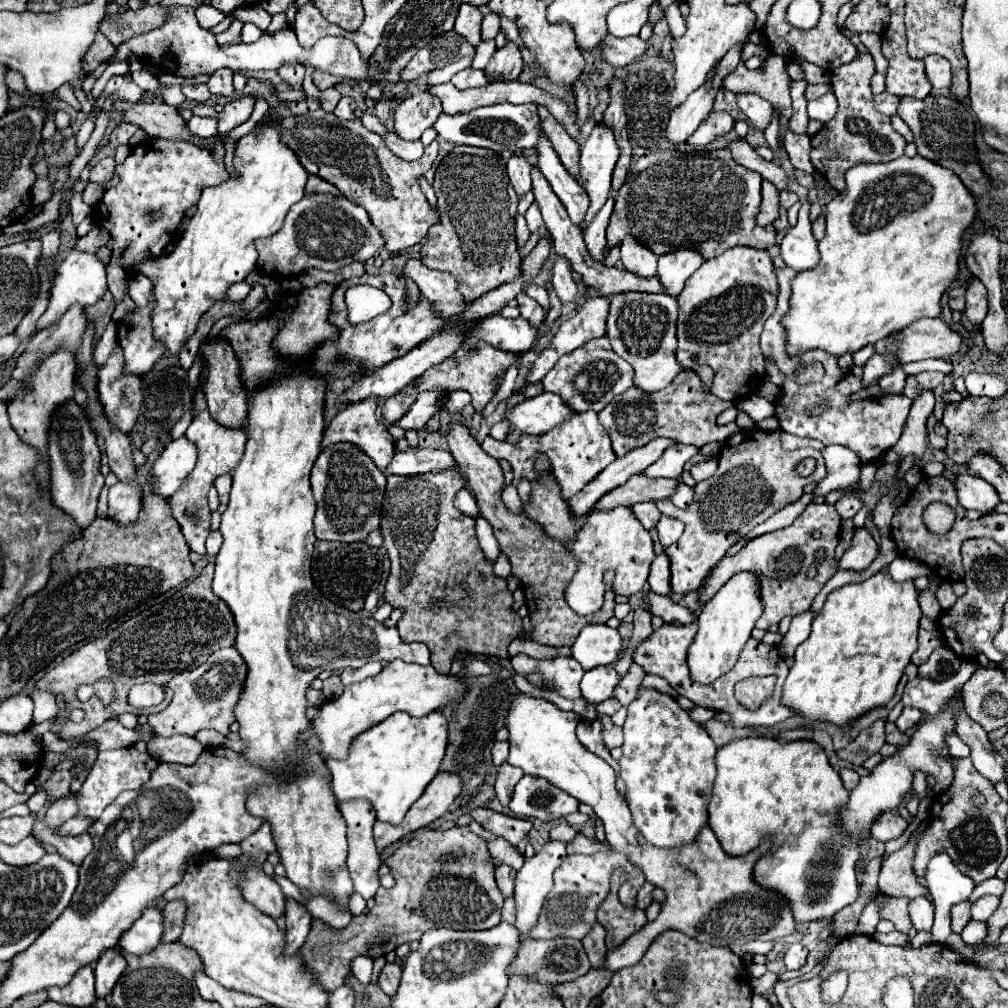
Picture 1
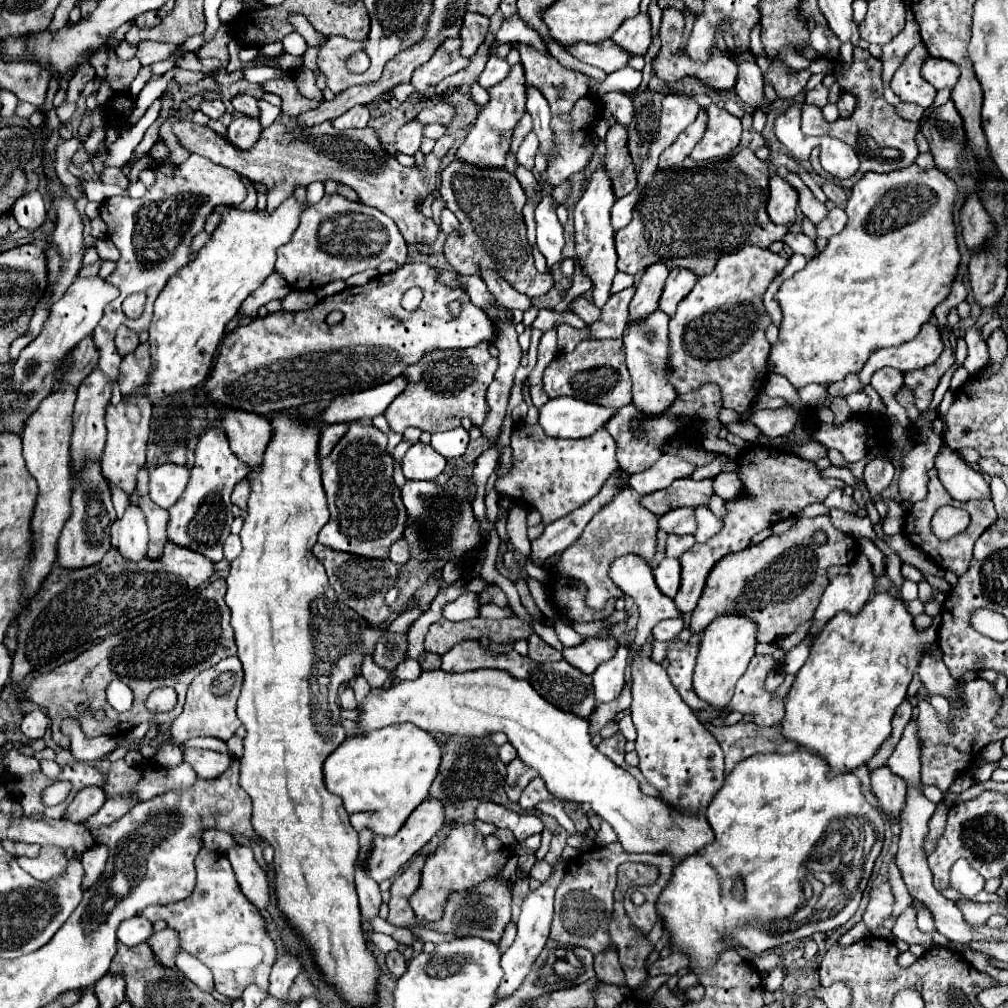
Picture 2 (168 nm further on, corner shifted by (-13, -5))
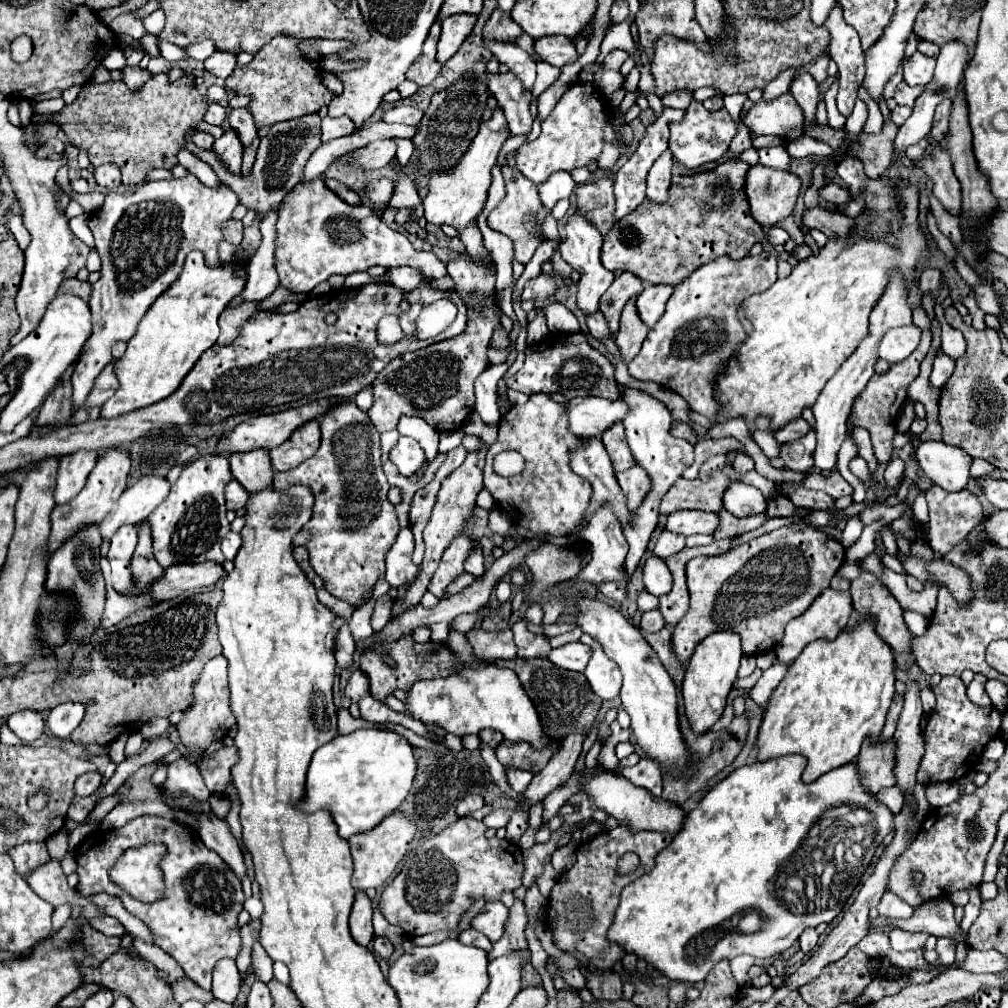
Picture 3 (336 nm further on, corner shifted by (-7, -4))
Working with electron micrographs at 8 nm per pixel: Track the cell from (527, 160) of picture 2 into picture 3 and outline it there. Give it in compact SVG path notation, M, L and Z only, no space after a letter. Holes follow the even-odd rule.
M488 74L488 88L498 100L508 128L514 136L528 134L532 128L532 114L530 114L530 90L522 88L522 82L512 74Z

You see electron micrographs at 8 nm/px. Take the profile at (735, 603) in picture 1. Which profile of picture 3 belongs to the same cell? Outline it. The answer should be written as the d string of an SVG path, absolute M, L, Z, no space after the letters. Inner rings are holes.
M714 632L696 646L686 666L686 674L682 682L684 710L694 734L708 732L714 726L714 722L722 716L728 692L732 690L732 682L736 680L740 658L742 658L740 638L734 632Z

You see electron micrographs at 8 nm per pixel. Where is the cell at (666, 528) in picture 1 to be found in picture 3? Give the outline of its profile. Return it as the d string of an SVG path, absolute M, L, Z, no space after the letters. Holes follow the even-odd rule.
M664 530L660 534L656 546L654 546L654 556L666 560L668 556L672 556L672 554L676 554L676 552L680 552L684 548L684 540L686 538L682 534L674 534L674 532Z

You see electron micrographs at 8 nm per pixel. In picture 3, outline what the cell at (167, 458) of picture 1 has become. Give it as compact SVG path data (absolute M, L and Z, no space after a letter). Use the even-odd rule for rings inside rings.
M152 474L140 478L122 492L122 496L114 502L110 514L102 520L102 524L98 524L100 536L104 540L110 540L110 536L122 524L140 524L158 504L162 504L162 500L166 500L168 492L170 484L166 478Z

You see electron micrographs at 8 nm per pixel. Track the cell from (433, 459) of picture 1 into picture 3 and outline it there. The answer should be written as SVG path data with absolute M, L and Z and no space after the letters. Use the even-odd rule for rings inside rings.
M400 436L398 444L390 450L390 462L396 464L402 476L410 478L418 474L418 470L422 470L422 464L426 462L426 458L424 458L424 450L414 438Z

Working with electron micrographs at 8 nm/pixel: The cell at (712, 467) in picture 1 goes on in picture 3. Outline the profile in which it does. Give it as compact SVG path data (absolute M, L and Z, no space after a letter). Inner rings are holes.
M732 482L724 494L724 508L738 518L748 518L766 510L766 498L754 486Z

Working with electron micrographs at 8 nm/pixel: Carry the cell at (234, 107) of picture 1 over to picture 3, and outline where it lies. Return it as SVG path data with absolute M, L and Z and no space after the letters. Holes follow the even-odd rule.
M226 130L222 138L218 138L212 146L214 154L222 160L222 164L232 174L240 174L242 166L242 144L238 140L238 134L234 130Z

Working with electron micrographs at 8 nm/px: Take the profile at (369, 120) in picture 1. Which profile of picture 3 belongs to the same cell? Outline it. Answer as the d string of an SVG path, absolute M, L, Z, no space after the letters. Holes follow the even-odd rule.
M400 164L394 170L398 174L398 186L396 186L394 196L390 200L390 206L392 208L418 208L422 200L420 200L420 196L416 192L412 180L406 174L402 174L402 166Z

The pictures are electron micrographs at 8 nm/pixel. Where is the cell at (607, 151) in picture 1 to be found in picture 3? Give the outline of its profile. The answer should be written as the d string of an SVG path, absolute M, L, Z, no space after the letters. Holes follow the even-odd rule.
M574 212L566 224L566 238L560 244L560 254L562 258L580 272L580 280L578 280L578 294L576 294L576 306L582 310L582 314L590 316L594 312L598 312L598 300L600 296L608 290L608 286L614 280L614 274L610 270L606 270L600 262L600 248L602 248L602 236L600 232L594 228L594 224L590 224L586 218L582 218L578 212Z

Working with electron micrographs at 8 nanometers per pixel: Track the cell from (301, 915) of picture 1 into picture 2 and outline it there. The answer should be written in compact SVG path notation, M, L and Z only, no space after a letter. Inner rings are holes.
M284 953L278 957L278 961L272 967L272 975L270 975L270 995L278 997L278 999L286 999L288 997L288 989L292 985L292 981L296 979L296 975L302 971L302 959L292 955L292 953Z

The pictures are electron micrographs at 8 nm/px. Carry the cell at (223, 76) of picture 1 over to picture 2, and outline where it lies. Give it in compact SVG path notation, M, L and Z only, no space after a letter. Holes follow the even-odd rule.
M234 95L234 97L230 99L230 103L234 105L236 111L240 111L240 113L244 113L244 115L248 115L248 117L258 117L258 115L260 115L260 111L258 111L258 101L256 101L254 97L250 97L250 95Z

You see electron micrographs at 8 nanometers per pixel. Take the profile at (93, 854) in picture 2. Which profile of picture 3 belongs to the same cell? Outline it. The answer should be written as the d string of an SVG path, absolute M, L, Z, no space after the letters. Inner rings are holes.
M140 816L126 822L122 828L108 832L94 845L93 842L83 842L77 848L76 858L80 894L88 896L96 892L106 892L120 898L124 908L150 928L154 944L170 954L184 968L186 976L202 988L210 990L212 968L220 958L238 956L240 930L236 926L236 920L244 904L240 880L214 850L208 850L202 844L192 828L160 816ZM150 842L166 846L166 856L160 862L166 888L160 900L144 904L130 898L128 892L116 886L108 876L108 870L116 864L122 852L126 852L128 848L140 848Z

